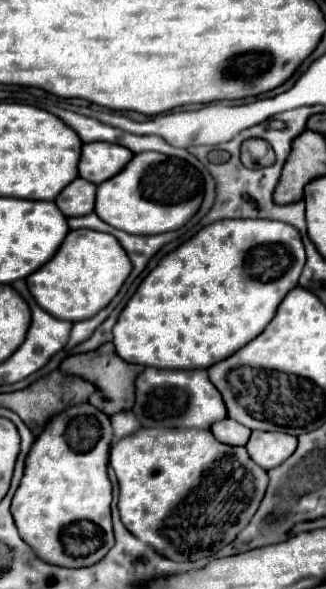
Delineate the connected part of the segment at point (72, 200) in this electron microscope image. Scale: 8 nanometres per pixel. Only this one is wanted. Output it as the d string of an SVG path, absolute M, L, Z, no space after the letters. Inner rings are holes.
M77 177L71 181L55 199L57 207L65 217L77 217L77 215L87 215L93 211L93 201L95 201L95 185Z

